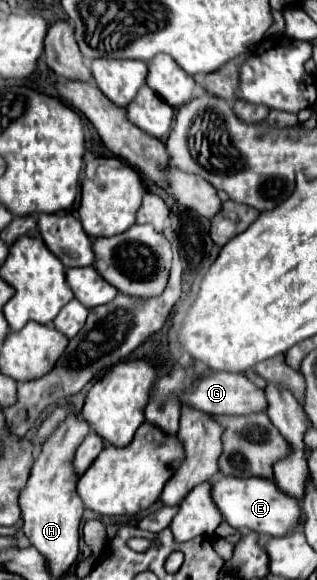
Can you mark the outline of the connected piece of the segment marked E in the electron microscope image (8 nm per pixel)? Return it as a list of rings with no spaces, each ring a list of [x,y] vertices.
[[[223,476],[213,482],[211,486],[211,498],[221,512],[223,520],[241,530],[249,528],[259,534],[269,534],[269,536],[285,536],[295,528],[295,524],[301,518],[301,506],[295,502],[291,496],[285,496],[279,492],[273,480],[263,480],[257,476],[251,478],[239,478],[239,476]]]

